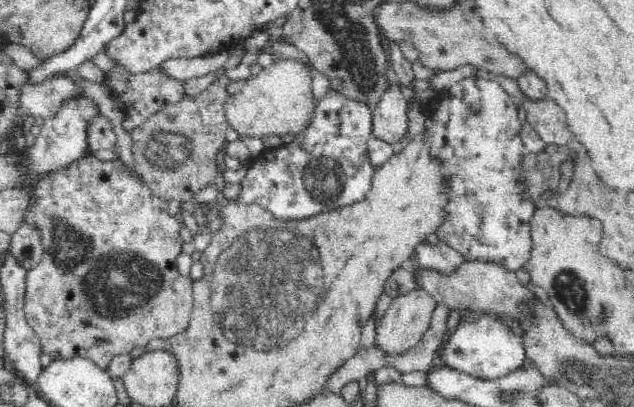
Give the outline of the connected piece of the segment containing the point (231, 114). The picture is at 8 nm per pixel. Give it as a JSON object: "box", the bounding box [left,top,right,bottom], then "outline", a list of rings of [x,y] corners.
{"box":[224,57,314,139],"outline":[[[292,57],[282,59],[264,68],[264,71],[257,76],[252,76],[247,80],[241,92],[229,94],[224,105],[224,114],[227,125],[238,134],[239,138],[244,136],[245,139],[261,138],[263,135],[272,136],[278,134],[282,136],[286,133],[296,134],[298,131],[305,129],[310,120],[307,118],[313,114],[314,104],[310,100],[310,85],[313,74],[313,65],[310,57]]]}

